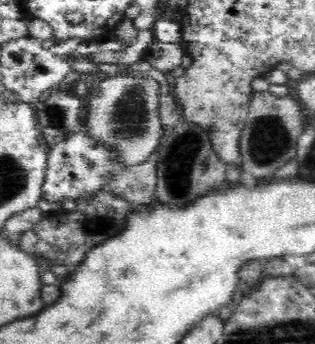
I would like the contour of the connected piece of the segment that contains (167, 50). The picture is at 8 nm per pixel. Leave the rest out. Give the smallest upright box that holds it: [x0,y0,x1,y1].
[140,40,186,76]

